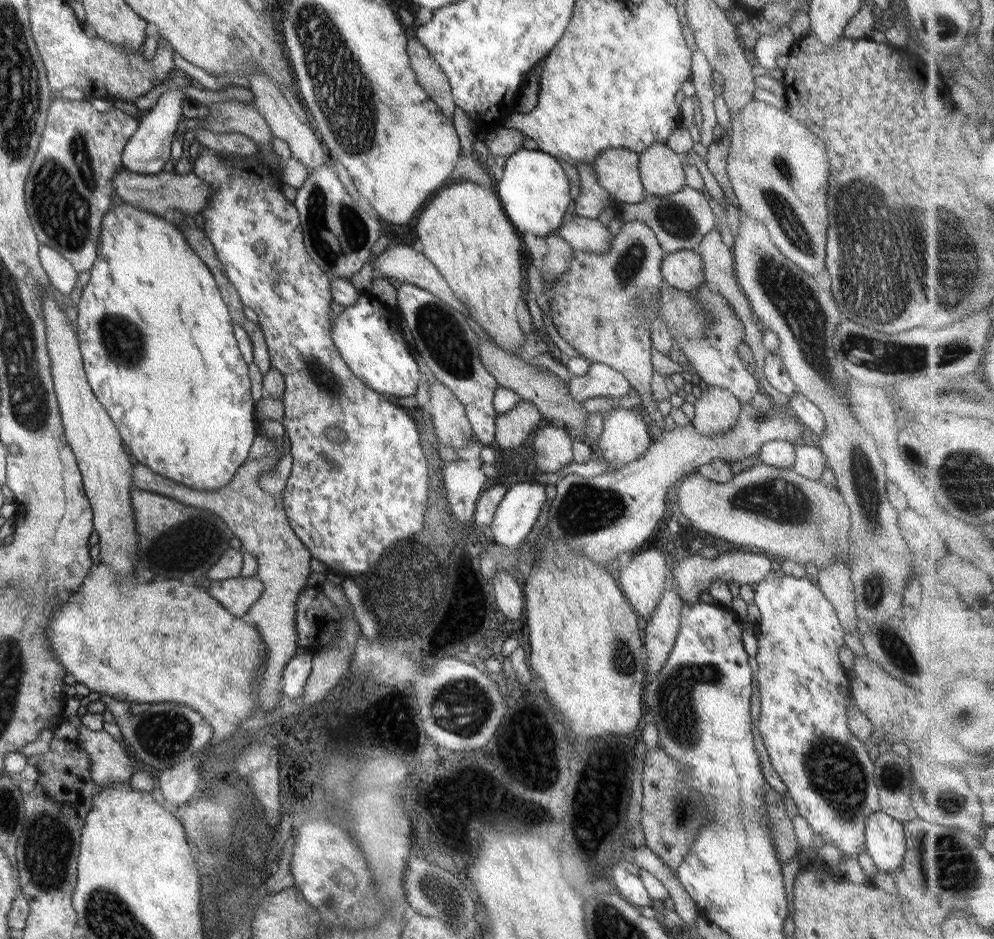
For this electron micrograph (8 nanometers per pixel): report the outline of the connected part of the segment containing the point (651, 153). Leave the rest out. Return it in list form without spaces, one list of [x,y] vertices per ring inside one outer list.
[[[652,144],[640,153],[638,170],[646,194],[676,194],[686,185],[682,158],[665,144]]]

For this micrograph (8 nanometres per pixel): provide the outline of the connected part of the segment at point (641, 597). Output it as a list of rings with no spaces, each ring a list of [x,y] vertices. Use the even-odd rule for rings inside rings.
[[[648,549],[636,551],[629,565],[620,569],[620,588],[625,599],[647,622],[667,589],[670,571],[666,566],[665,553]]]

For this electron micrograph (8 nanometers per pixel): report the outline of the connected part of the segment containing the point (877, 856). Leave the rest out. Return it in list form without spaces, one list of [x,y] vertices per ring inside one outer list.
[[[881,810],[866,821],[865,850],[880,872],[892,873],[902,867],[906,855],[903,823]]]

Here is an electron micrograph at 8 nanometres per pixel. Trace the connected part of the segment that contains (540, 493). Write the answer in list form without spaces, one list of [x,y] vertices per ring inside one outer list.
[[[531,481],[516,483],[506,491],[490,526],[496,543],[510,550],[522,548],[546,502],[544,488]]]

